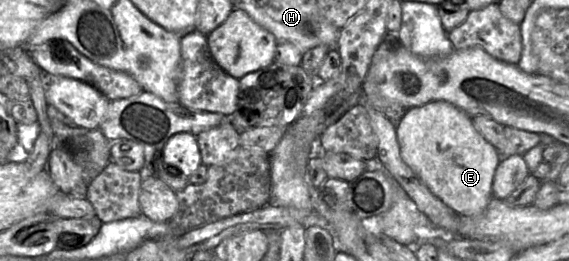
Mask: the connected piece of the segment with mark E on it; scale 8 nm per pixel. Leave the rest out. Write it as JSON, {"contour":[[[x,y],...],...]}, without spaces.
{"contour":[[[432,101],[412,107],[395,125],[400,154],[431,192],[459,215],[482,214],[493,197],[492,184],[500,155],[475,128],[472,118],[446,101]]]}

